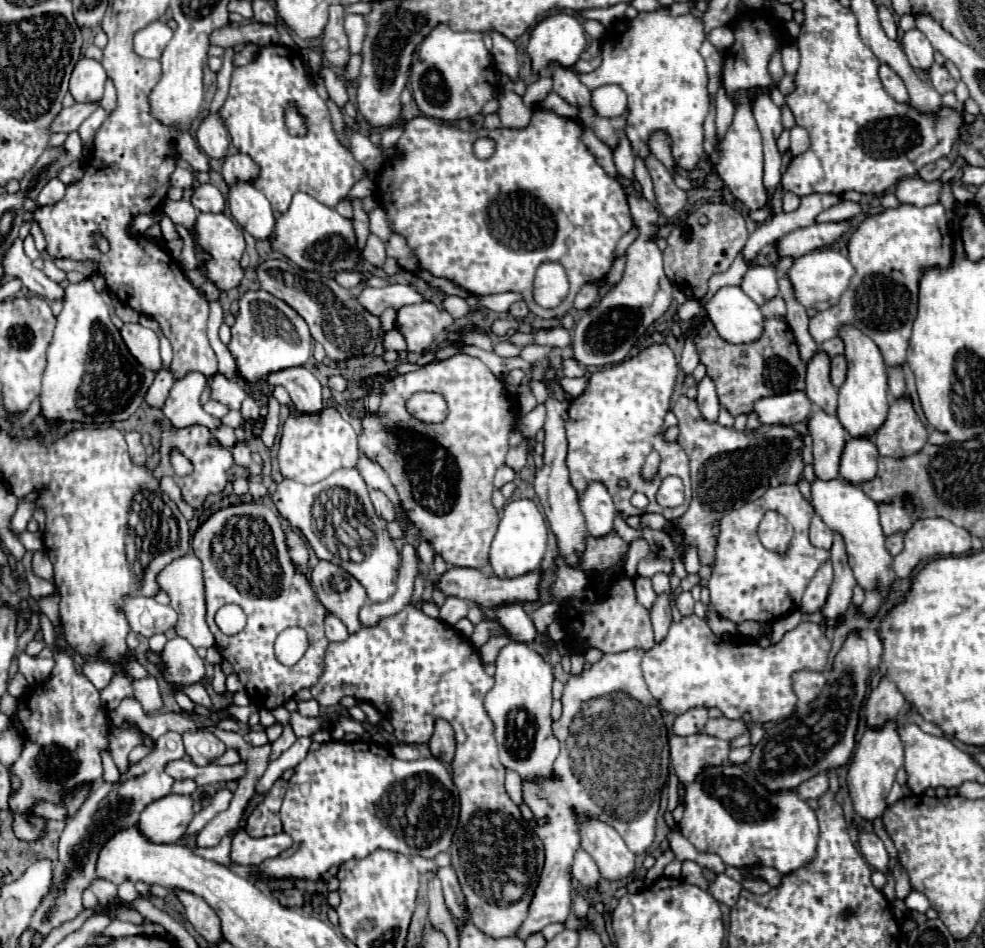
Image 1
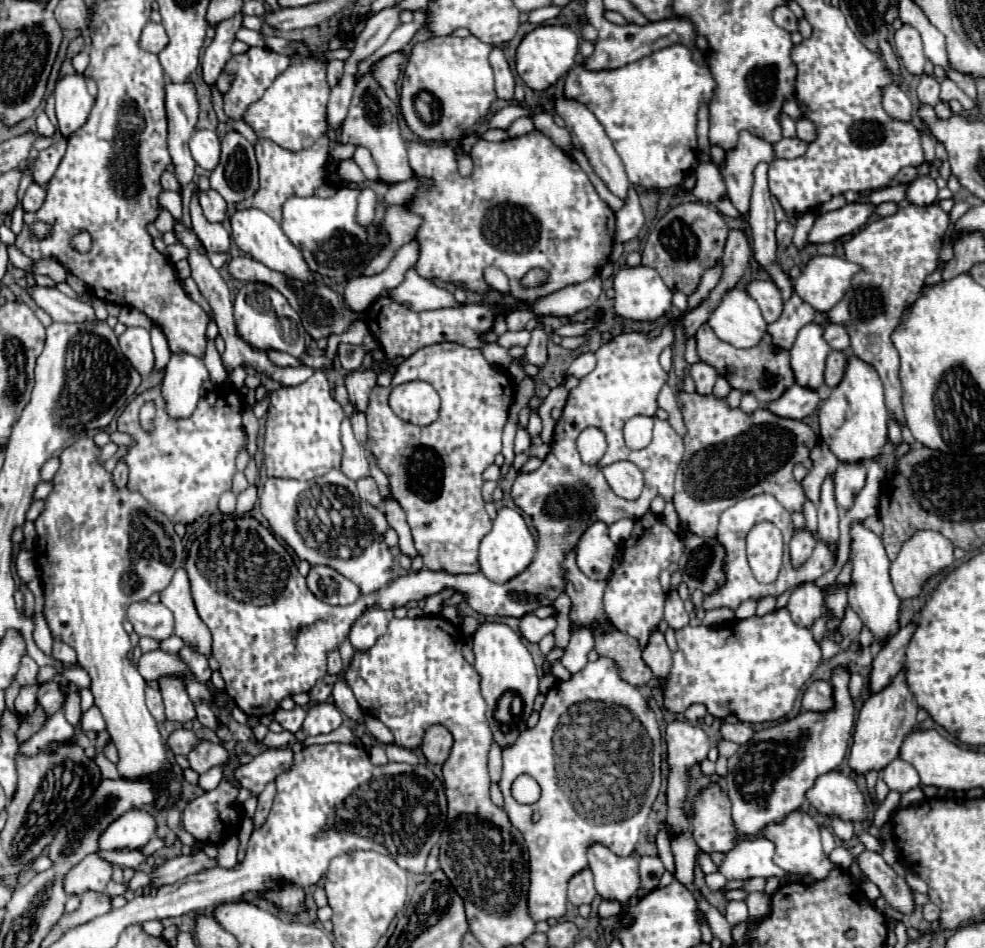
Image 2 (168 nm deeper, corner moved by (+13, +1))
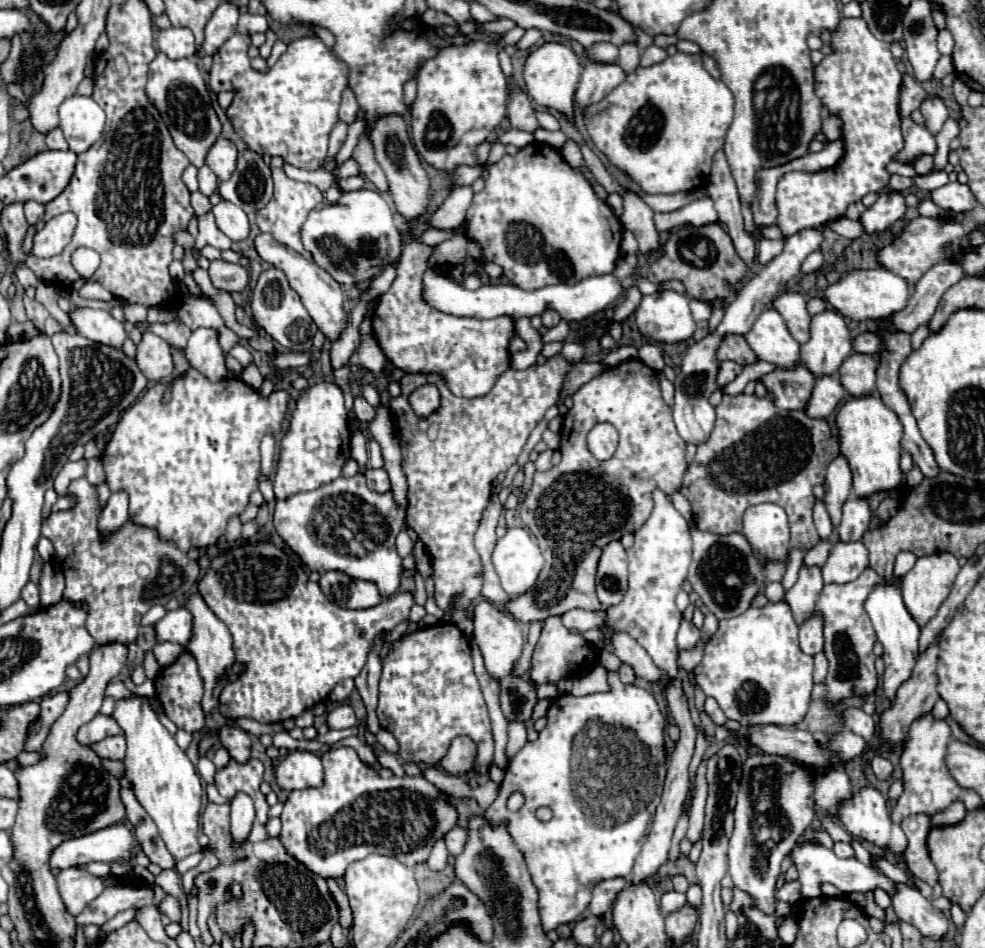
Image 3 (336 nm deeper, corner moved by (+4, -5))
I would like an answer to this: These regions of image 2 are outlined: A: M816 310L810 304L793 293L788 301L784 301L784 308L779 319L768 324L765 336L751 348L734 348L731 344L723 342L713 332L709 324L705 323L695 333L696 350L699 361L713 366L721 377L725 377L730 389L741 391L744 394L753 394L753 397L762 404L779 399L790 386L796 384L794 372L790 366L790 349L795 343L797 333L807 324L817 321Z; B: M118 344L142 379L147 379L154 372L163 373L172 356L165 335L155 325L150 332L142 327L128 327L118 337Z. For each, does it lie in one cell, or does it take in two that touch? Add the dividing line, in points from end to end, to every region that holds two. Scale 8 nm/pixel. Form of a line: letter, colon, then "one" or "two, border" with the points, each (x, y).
A: two, border (767, 332), (777, 346), (785, 347), (789, 350)
B: two, border (150, 332), (149, 338), (153, 353), (153, 369), (155, 371)

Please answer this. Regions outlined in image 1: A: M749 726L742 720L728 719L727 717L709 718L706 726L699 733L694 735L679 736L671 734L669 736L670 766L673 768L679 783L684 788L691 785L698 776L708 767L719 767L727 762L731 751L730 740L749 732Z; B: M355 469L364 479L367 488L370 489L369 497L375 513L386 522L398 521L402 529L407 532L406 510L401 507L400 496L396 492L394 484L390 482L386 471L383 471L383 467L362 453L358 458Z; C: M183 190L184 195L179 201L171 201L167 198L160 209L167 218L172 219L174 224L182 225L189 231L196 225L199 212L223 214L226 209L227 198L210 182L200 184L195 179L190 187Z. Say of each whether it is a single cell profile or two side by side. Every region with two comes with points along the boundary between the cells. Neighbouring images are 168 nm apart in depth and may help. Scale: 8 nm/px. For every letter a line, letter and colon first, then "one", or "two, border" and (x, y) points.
A: two, border (699, 733), (712, 734), (729, 741)
B: two, border (370, 489), (379, 489), (384, 493), (394, 507), (395, 520)
C: two, border (201, 184), (190, 197), (190, 201), (198, 212)

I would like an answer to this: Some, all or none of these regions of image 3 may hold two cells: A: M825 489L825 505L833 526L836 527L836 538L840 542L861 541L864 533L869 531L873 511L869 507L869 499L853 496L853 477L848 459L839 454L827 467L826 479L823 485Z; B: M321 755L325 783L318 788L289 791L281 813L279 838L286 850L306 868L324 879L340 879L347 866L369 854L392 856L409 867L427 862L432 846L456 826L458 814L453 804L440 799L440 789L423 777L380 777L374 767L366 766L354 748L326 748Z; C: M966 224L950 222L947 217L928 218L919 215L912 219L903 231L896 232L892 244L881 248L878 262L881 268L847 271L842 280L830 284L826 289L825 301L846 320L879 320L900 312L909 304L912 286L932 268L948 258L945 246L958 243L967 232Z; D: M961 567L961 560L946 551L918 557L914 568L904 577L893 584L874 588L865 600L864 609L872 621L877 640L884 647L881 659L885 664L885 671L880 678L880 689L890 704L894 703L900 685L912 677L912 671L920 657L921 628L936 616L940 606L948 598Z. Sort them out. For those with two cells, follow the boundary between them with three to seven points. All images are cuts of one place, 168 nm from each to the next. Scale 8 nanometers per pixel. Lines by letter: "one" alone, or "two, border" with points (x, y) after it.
A: two, border (852, 495), (843, 504), (837, 527)
B: one
C: two, border (881, 267), (885, 267), (903, 277), (911, 286)
D: two, border (897, 580), (903, 605), (920, 629)

